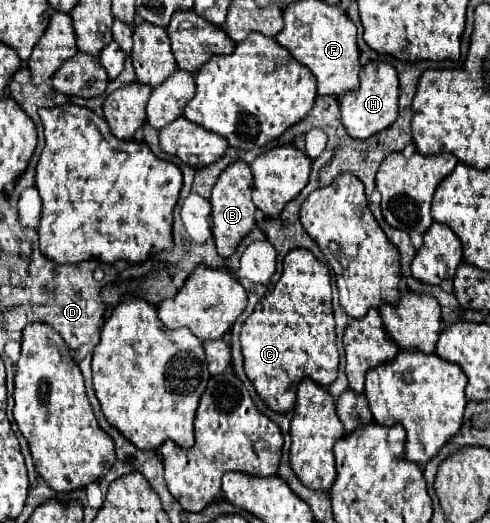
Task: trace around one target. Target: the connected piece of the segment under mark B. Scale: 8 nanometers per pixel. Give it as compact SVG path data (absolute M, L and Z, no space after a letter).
M236 161L220 175L220 179L216 181L216 185L212 189L210 205L212 205L212 233L214 233L216 249L218 249L218 255L226 259L236 251L240 241L254 227L256 207L252 203L252 171L250 171L248 163Z

